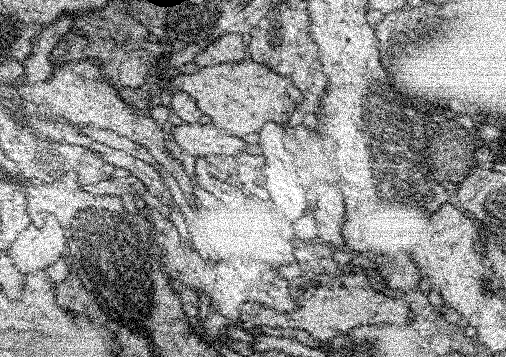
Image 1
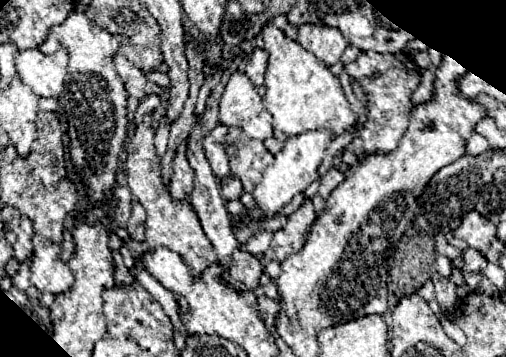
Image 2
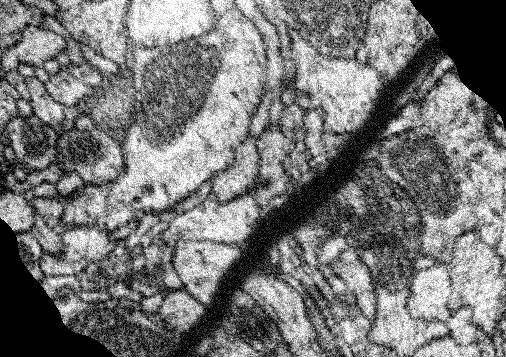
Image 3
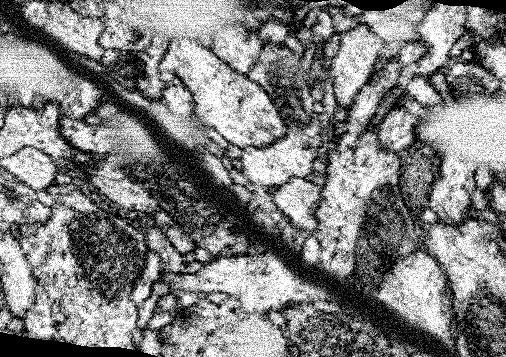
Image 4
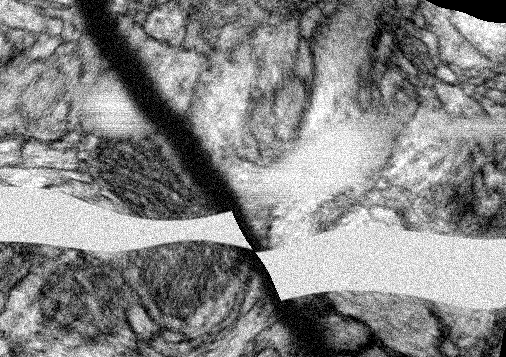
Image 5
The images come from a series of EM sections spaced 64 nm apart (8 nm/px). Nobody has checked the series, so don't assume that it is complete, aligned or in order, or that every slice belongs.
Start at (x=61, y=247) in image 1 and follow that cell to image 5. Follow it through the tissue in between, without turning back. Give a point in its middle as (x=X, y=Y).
(x=28, y=179)

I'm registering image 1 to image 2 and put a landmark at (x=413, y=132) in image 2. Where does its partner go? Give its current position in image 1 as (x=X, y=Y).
(x=328, y=53)

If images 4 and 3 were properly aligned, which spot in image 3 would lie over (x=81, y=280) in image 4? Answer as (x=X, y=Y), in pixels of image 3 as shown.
(x=463, y=168)

